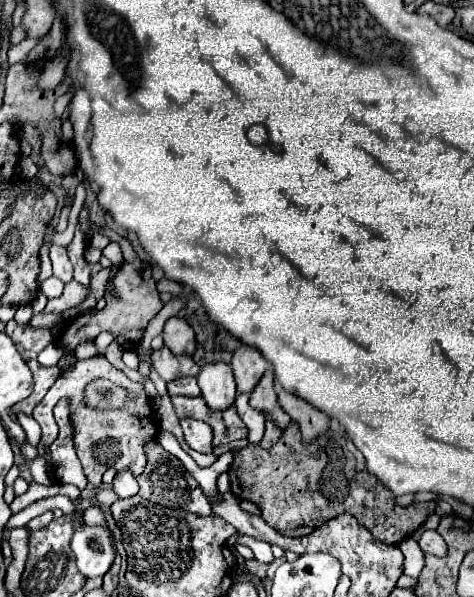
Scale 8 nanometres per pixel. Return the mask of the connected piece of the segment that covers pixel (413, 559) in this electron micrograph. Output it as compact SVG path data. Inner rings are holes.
M406 538L400 548L406 548L406 560L404 560L404 574L418 578L424 568L424 552L420 550L418 542L412 538Z

